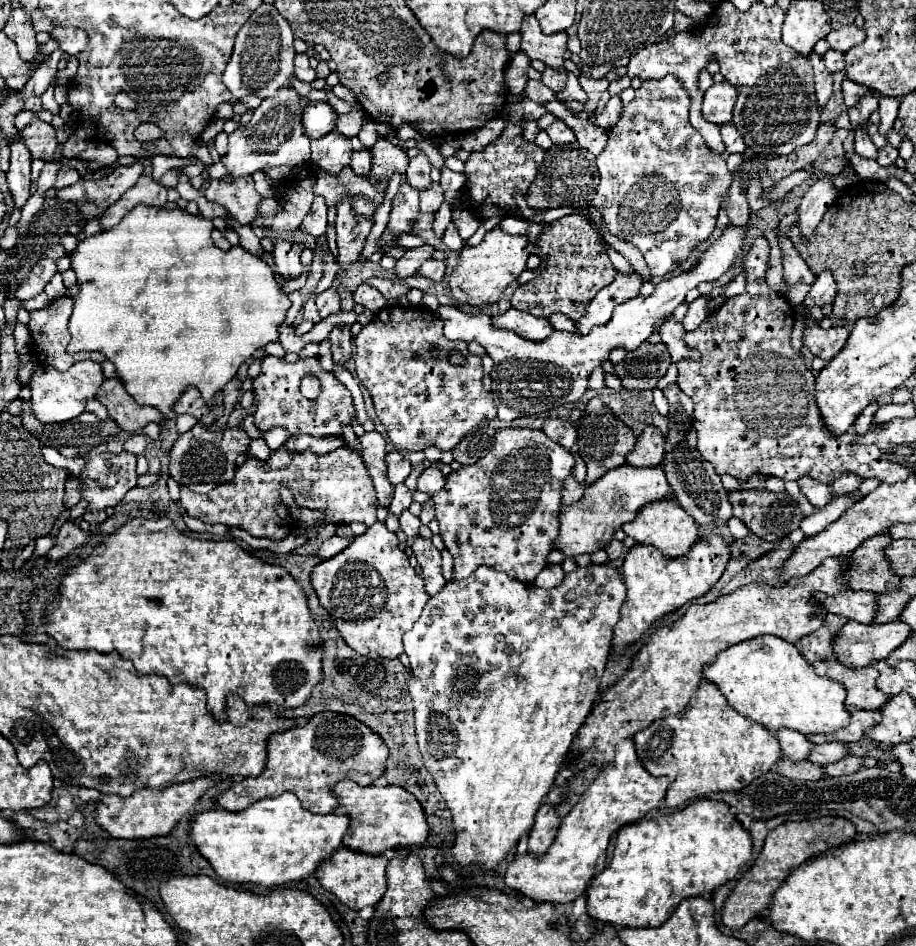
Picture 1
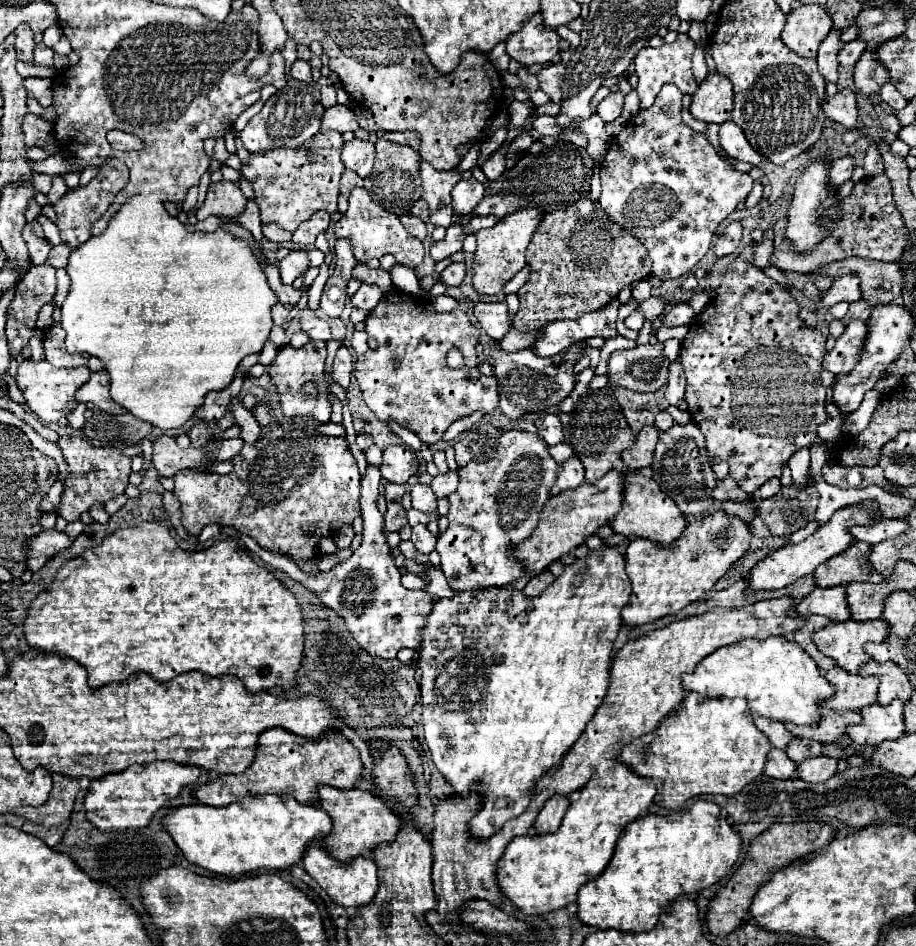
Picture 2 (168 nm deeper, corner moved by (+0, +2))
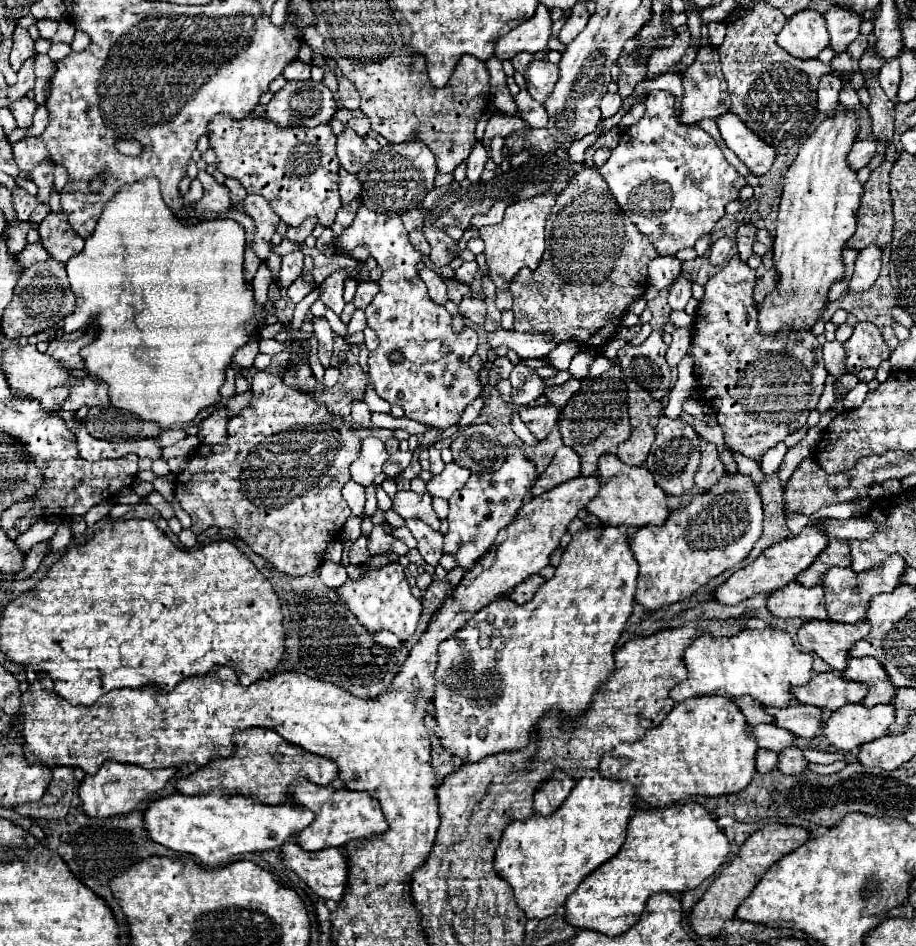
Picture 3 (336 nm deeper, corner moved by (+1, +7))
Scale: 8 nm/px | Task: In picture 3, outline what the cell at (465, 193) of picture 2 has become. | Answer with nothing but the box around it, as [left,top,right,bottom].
[467,143,487,183]

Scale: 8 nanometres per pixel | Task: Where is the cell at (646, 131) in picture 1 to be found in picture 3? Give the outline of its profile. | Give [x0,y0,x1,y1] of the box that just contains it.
[599,91,747,257]

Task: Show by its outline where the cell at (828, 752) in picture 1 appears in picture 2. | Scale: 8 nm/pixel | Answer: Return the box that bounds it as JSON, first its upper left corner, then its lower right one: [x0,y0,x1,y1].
[786,738,822,762]

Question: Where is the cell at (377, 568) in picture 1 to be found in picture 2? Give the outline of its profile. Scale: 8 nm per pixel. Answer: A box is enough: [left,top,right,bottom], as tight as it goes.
[239,464,432,658]

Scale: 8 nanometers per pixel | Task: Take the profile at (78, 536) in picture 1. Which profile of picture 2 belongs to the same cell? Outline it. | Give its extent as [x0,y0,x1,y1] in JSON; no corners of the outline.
[26,530,72,572]

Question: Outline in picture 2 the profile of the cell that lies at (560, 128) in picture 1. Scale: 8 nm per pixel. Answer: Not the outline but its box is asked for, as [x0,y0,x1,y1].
[532,116,558,136]

